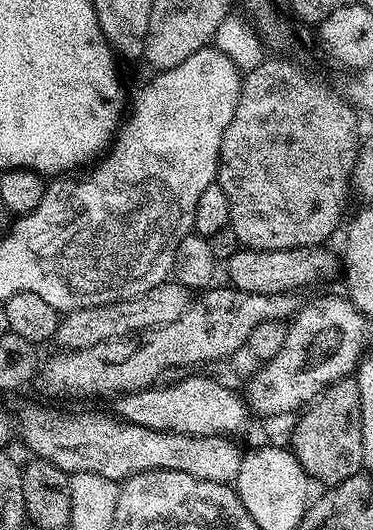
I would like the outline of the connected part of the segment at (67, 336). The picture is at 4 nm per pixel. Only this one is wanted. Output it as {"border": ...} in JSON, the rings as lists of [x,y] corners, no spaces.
{"border":[[[168,280],[157,284],[157,288],[149,288],[149,292],[141,292],[141,296],[133,296],[129,300],[121,300],[113,304],[101,304],[93,308],[66,311],[59,319],[59,327],[54,341],[67,350],[89,348],[93,344],[108,342],[110,338],[125,338],[140,330],[152,330],[154,326],[164,326],[177,316],[187,311],[193,301],[190,289],[177,281]]]}

